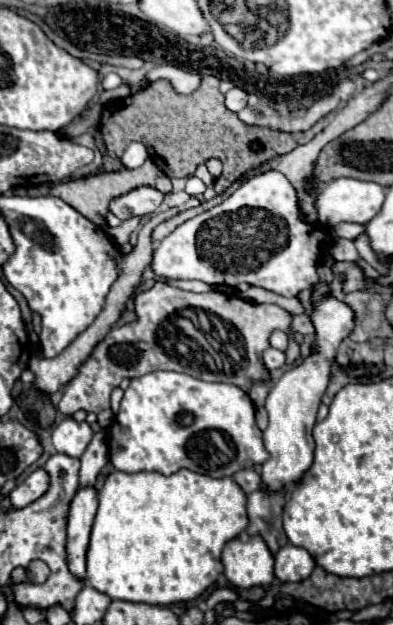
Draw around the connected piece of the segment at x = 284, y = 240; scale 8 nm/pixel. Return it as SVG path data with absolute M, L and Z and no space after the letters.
M278 171L260 173L252 179L246 179L226 201L188 219L174 233L170 233L158 247L154 247L150 269L164 279L198 279L212 285L236 287L242 281L250 285L264 287L284 297L296 297L300 291L310 289L318 283L316 259L320 245L330 241L328 233L318 227L302 221L296 201L296 191L288 179Z

